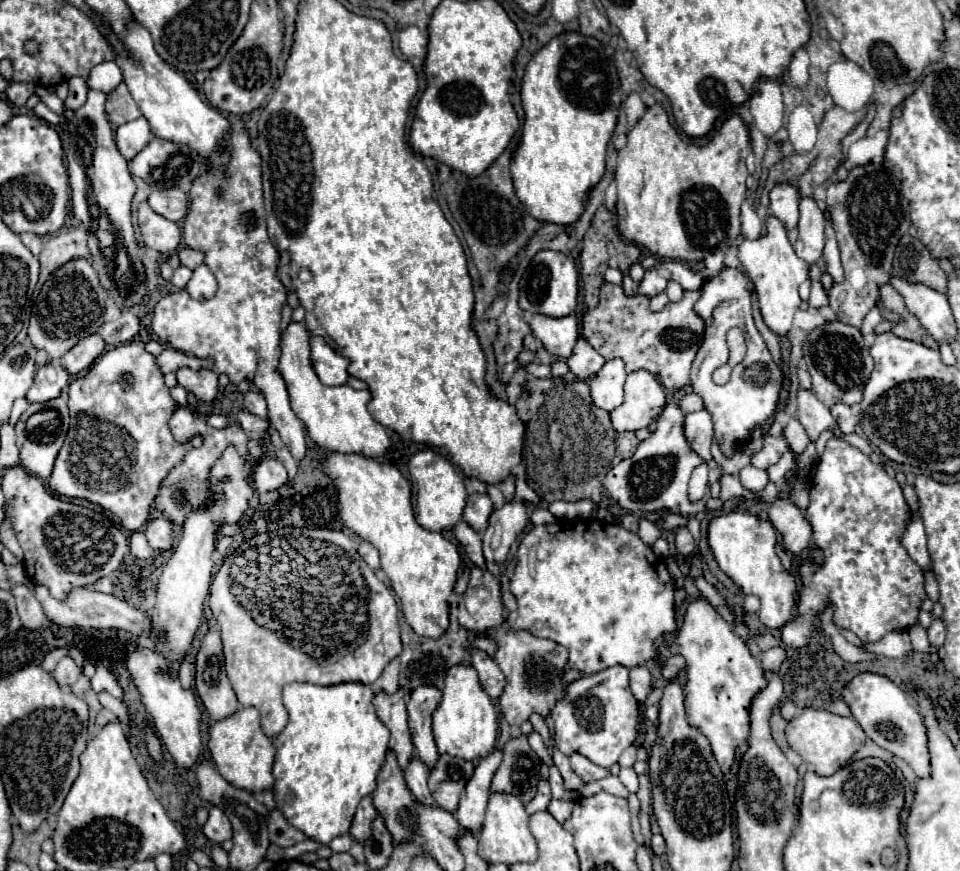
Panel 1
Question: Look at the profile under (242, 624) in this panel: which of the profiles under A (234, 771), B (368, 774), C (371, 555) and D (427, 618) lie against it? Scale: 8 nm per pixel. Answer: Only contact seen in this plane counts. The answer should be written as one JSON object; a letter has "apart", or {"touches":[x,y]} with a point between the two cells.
{"A":{"touches":[260,720]},"B":{"touches":[283,701]},"C":{"touches":[363,558]},"D":{"touches":[394,597]}}

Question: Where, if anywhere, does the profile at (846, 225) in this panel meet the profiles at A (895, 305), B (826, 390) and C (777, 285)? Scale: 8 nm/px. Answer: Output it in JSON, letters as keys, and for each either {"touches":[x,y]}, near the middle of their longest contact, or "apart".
{"A":{"touches":[879,286]},"B":{"touches":[847,323]},"C":"apart"}

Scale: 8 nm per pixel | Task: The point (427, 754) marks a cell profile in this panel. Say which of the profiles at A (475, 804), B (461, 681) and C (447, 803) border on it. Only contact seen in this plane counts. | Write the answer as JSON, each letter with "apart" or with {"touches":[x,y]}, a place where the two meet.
{"A":"apart","B":{"touches":[432,720]},"C":{"touches":[436,762]}}

